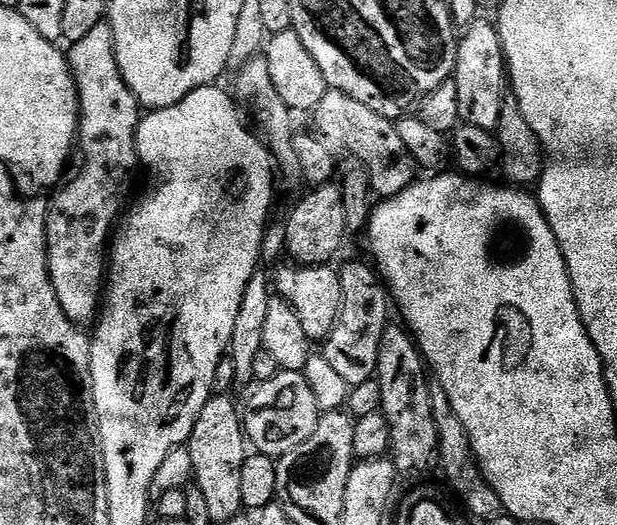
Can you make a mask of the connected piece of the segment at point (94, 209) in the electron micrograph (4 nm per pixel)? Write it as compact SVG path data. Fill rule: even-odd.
M108 23L94 26L87 35L83 35L83 39L72 42L67 49L67 60L73 86L77 88L79 116L75 145L78 150L81 148L81 166L77 174L69 182L66 180L49 201L49 214L45 216L45 247L49 251L49 279L53 291L66 316L74 323L82 323L89 320L92 322L98 316L103 300L103 282L107 276L105 248L111 230L122 212L121 200L129 189L129 172L139 165L137 124L142 119L143 109L119 71L113 50L113 32Z

